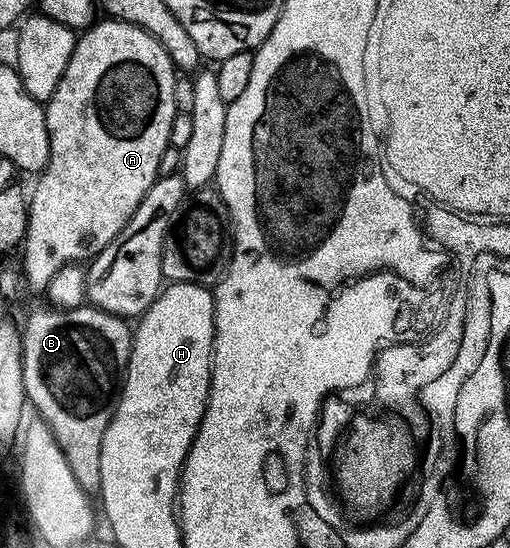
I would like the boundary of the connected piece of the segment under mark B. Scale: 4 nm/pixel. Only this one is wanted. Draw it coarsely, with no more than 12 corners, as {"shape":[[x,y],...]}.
{"shape":[[90,304],[21,322],[23,387],[101,484],[133,330]]}

